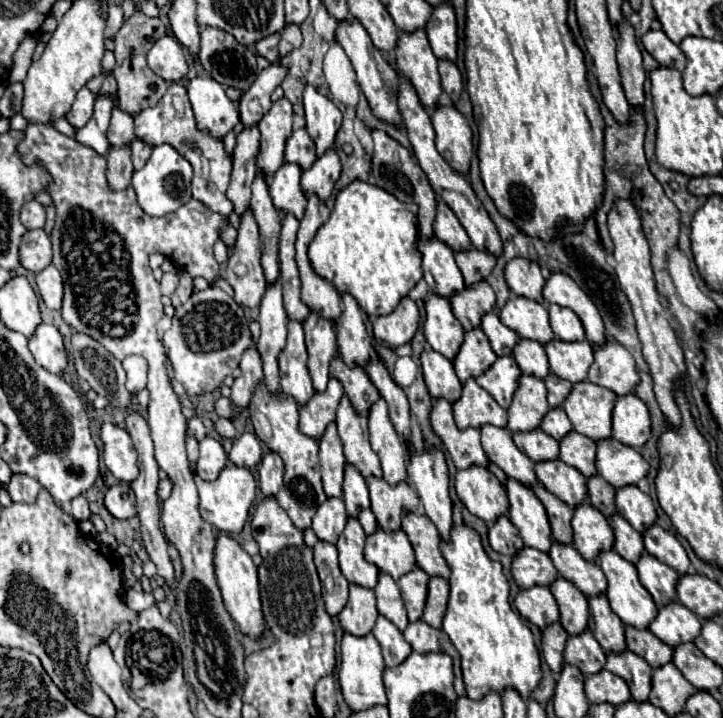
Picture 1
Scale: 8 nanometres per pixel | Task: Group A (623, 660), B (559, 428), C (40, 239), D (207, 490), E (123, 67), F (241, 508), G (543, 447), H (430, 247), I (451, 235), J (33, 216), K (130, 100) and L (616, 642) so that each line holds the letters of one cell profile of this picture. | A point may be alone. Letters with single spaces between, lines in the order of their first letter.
A
B
C
D F
E K
G
H
I
J
L

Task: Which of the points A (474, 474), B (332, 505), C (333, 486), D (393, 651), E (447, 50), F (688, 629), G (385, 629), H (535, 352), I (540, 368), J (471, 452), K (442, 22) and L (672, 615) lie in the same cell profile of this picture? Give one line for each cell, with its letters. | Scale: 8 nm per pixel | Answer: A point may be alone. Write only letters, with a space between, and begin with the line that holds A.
A
B
C
D G
E K
F L
H I
J

